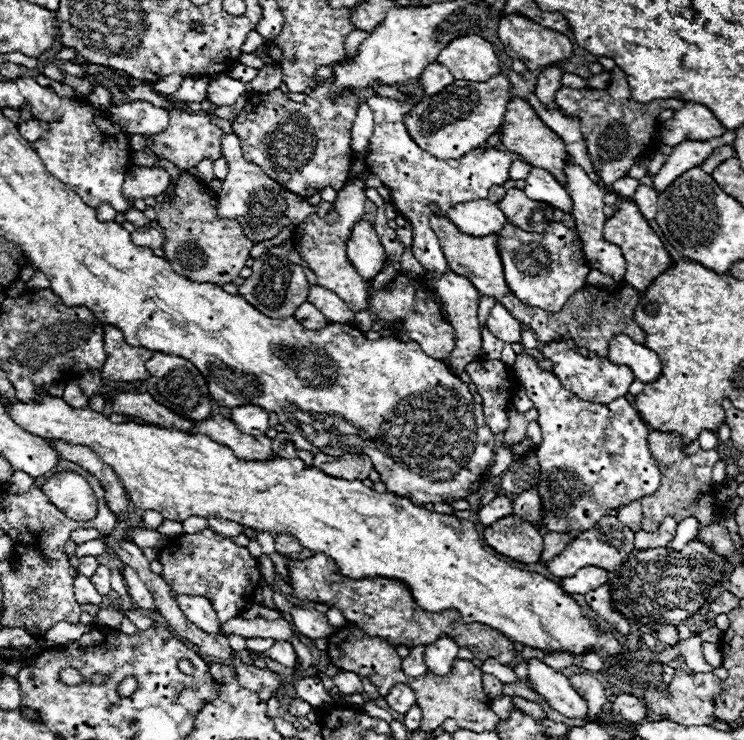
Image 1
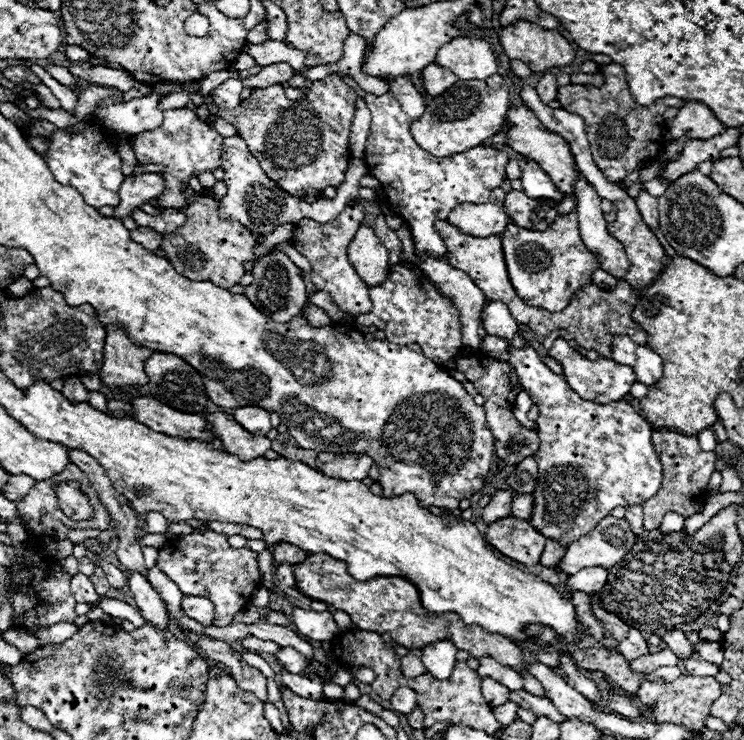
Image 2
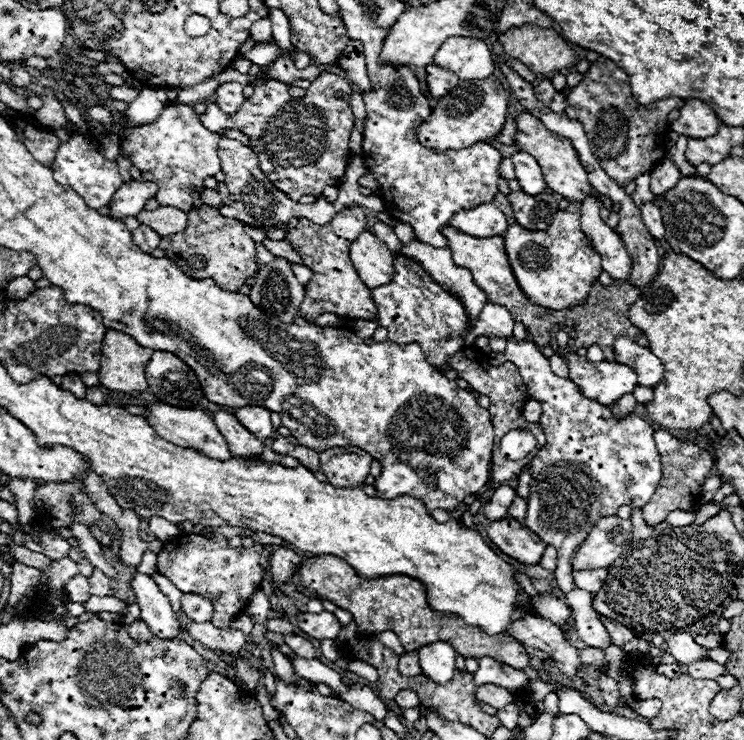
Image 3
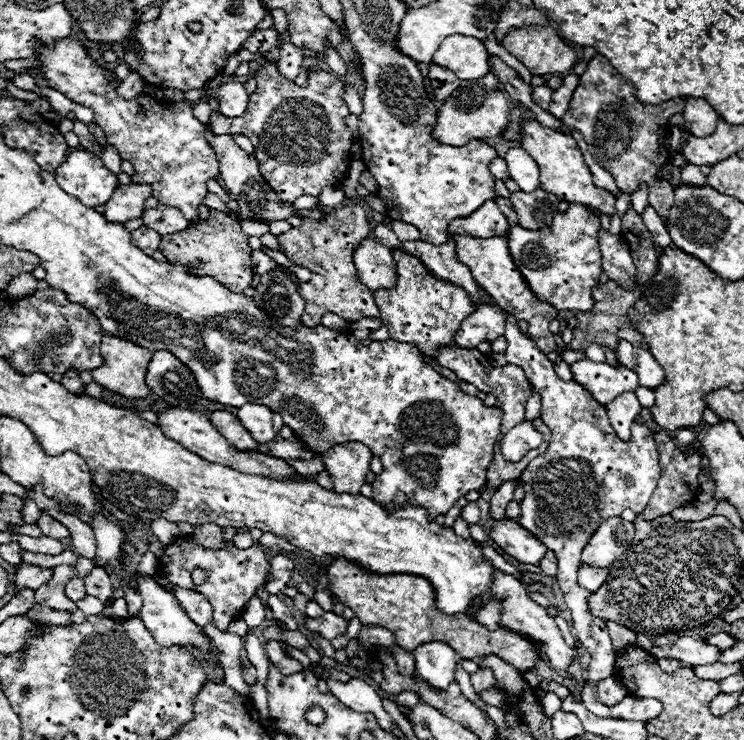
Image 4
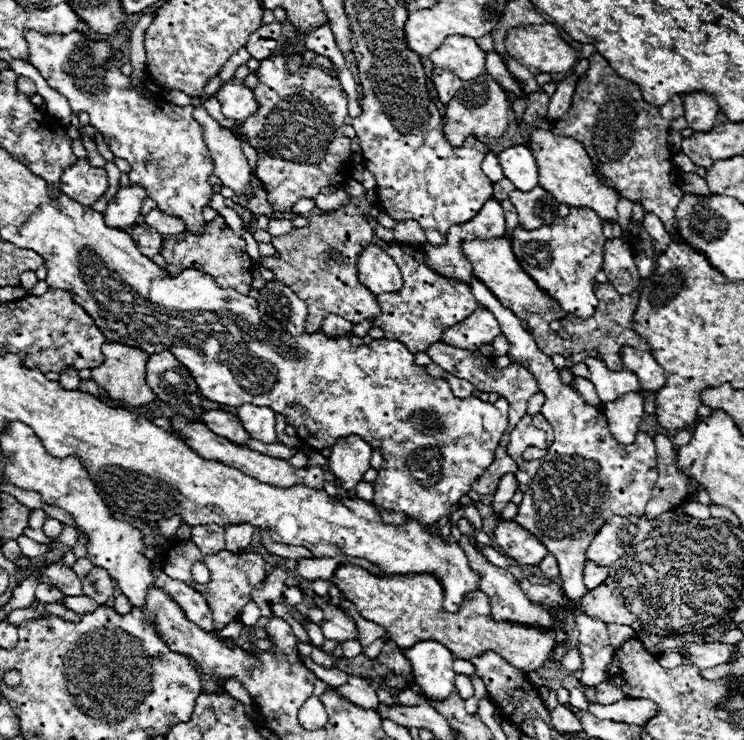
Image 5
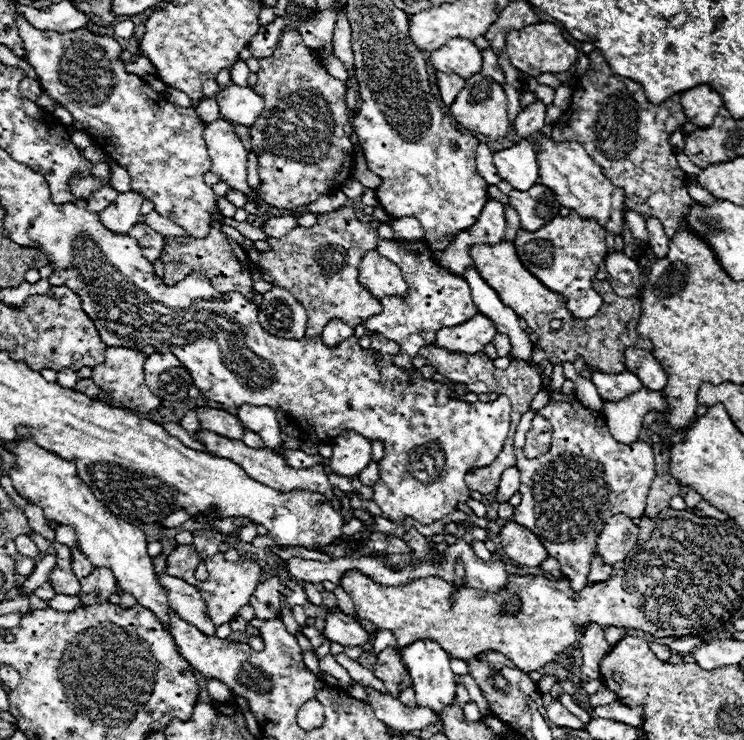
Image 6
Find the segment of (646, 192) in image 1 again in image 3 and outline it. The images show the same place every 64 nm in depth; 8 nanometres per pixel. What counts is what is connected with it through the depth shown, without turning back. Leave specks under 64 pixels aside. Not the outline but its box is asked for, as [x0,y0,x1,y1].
[642,202,664,240]

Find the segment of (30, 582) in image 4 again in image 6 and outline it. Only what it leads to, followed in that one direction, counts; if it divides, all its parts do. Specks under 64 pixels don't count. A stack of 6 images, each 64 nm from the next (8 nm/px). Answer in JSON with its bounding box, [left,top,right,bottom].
[48,542,80,596]

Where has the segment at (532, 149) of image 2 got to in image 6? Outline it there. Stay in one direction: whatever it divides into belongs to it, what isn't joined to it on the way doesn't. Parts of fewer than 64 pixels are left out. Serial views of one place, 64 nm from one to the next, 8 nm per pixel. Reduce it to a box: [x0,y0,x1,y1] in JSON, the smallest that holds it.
[538,134,624,234]

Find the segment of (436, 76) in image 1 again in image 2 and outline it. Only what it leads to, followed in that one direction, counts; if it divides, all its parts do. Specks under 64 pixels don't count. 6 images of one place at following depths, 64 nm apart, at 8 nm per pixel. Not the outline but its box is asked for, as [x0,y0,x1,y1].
[422,64,458,96]

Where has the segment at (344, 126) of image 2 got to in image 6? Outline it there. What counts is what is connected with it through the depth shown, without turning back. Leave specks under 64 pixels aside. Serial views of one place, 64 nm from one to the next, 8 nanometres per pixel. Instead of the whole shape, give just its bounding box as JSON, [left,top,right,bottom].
[250,30,354,210]

